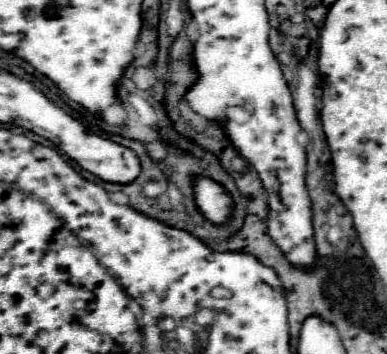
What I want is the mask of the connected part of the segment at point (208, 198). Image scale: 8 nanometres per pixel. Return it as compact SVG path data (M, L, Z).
M209 178L195 180L195 200L205 218L213 224L221 224L229 218L233 200L225 192L225 188Z

